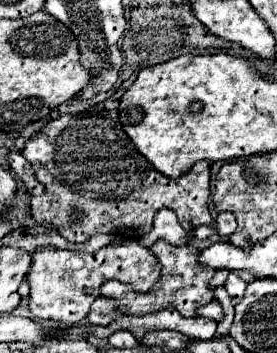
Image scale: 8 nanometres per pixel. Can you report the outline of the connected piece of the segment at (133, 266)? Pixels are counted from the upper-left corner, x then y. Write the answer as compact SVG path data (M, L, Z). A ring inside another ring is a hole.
M135 239L123 245L107 245L95 253L63 251L57 247L39 247L33 253L33 263L27 273L31 287L29 309L39 319L53 319L63 323L79 323L87 317L89 305L101 295L99 287L105 281L121 281L133 285L135 291L147 291L159 281L161 271L157 269L157 259L147 247L141 247Z

